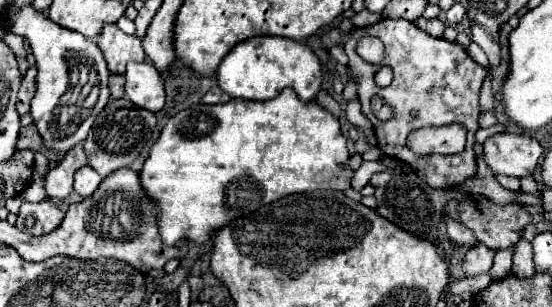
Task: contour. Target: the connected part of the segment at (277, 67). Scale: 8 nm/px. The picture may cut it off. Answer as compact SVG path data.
M252 37L236 45L228 57L222 59L216 79L220 89L230 97L268 101L284 87L292 87L302 101L310 101L316 97L322 85L322 71L316 55L304 43L284 37Z

